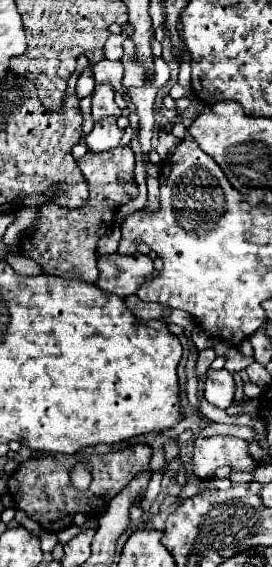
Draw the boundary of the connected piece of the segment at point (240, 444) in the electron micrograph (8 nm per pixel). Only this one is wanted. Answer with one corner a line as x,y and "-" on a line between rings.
210,436
210,438
196,438
194,444
194,472
200,478
212,478
214,470
220,466
232,466
232,470
254,470
256,462
250,458
246,440
236,436

